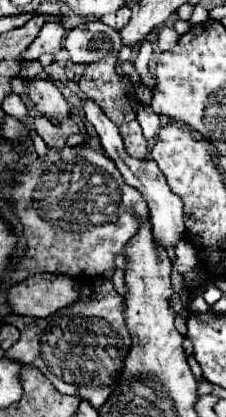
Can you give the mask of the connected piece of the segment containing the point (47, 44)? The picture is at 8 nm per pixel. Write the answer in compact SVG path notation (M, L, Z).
M56 20L46 22L46 24L42 26L38 38L20 54L20 60L32 62L32 60L38 60L38 56L44 54L44 52L52 52L52 54L60 52L64 34L66 34L66 30L64 30L62 22L56 22Z

